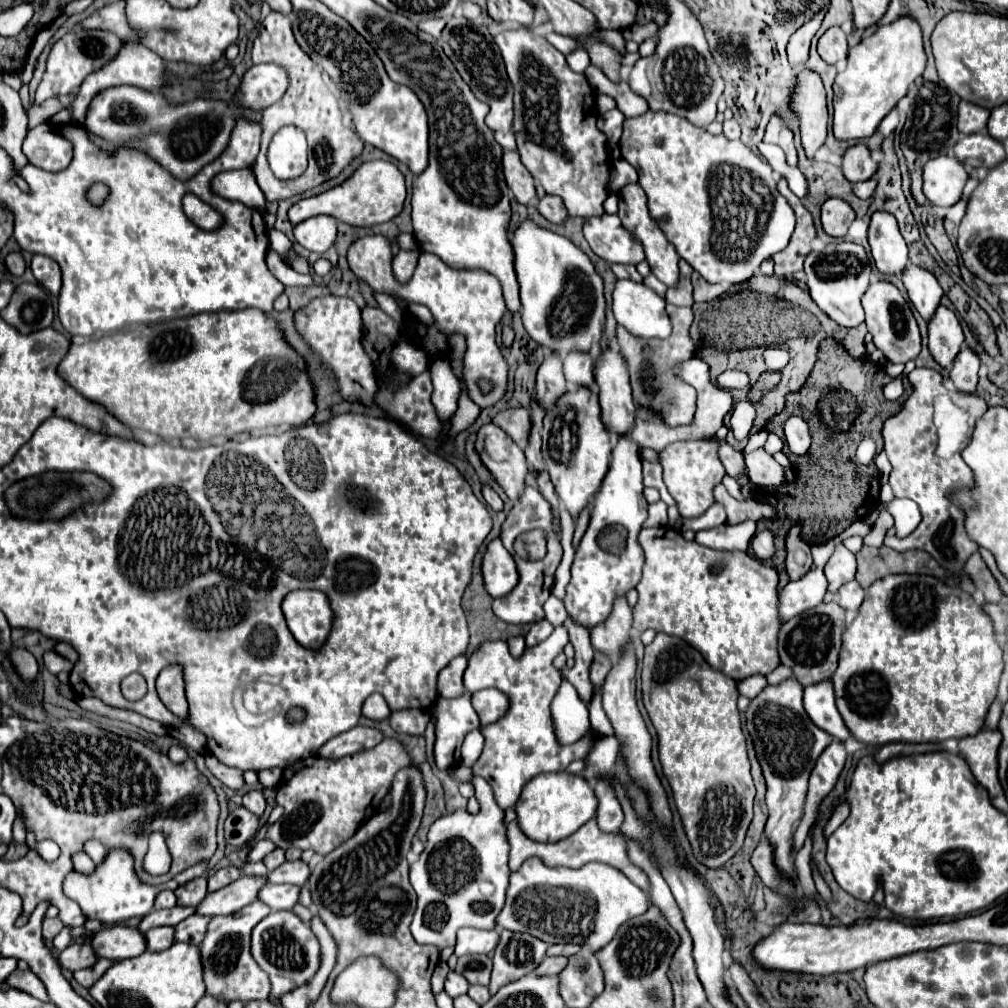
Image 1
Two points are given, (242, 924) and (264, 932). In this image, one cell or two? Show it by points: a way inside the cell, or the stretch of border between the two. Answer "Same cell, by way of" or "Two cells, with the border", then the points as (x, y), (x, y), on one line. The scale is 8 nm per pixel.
Two cells, with the border (269, 1000), (271, 996), (270, 979), (257, 965), (255, 959), (253, 959), (250, 950), (250, 940), (253, 929), (272, 912)

